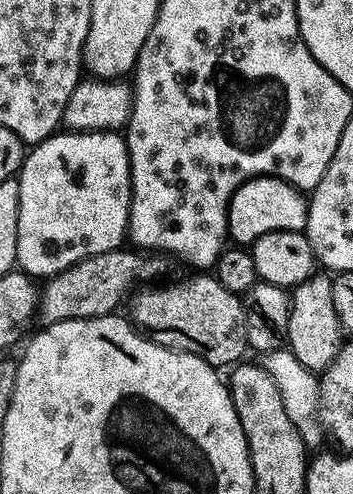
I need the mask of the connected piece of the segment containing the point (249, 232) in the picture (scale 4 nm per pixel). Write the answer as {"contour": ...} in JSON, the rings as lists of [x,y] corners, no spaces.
{"contour":[[[263,177],[252,179],[236,192],[230,202],[229,238],[238,245],[253,245],[260,232],[300,231],[305,232],[310,216],[307,196],[282,179]]]}

